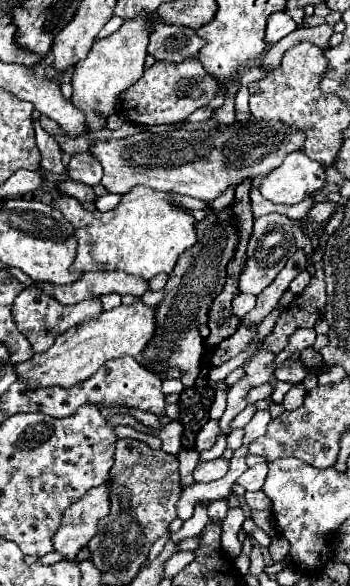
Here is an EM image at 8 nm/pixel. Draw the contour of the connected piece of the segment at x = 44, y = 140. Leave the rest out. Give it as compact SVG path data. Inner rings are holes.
M35 121L33 127L35 127L35 141L41 151L41 167L51 171L53 175L65 175L65 167L61 163L61 147L41 129L39 121Z

